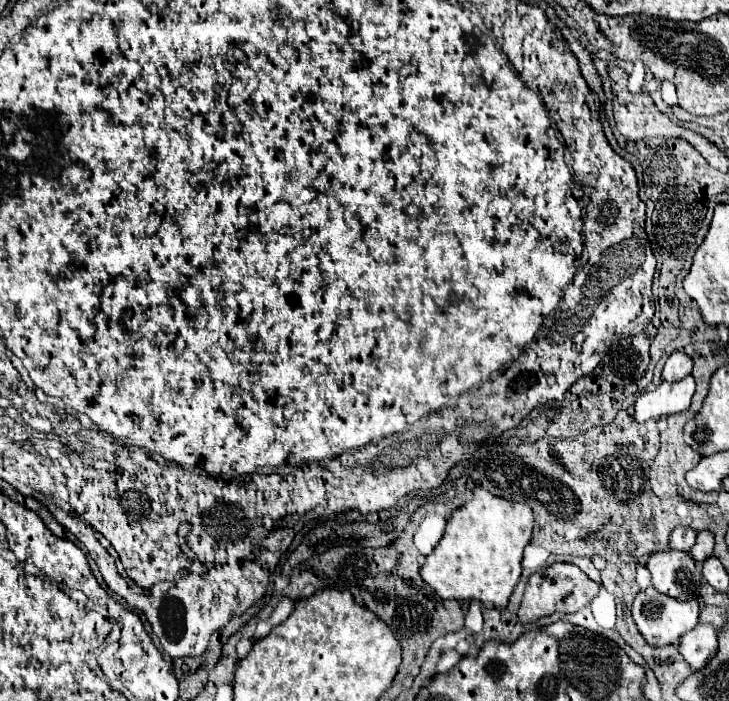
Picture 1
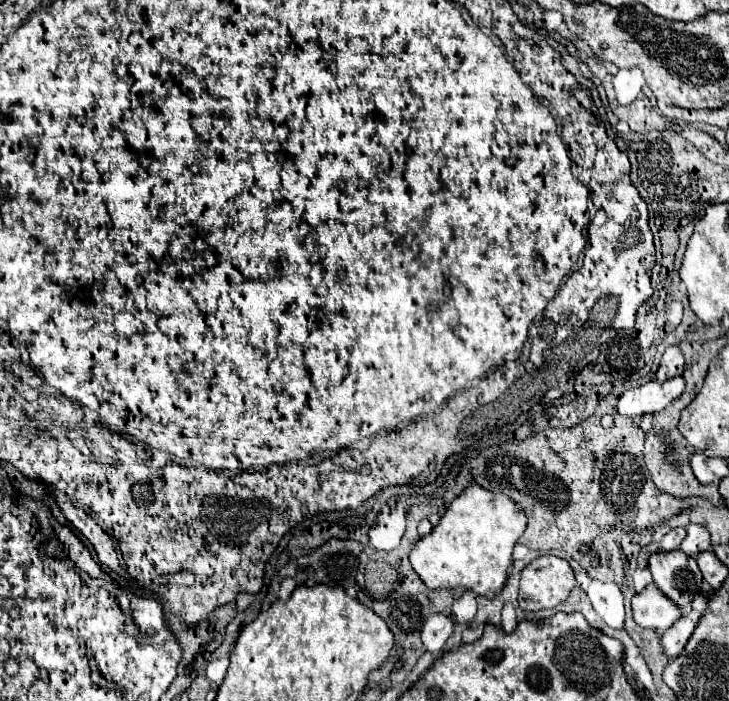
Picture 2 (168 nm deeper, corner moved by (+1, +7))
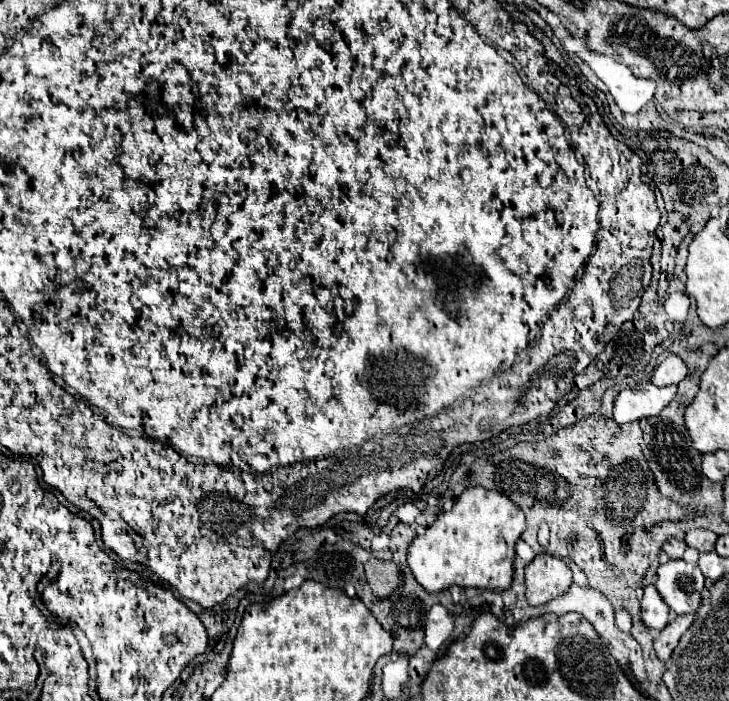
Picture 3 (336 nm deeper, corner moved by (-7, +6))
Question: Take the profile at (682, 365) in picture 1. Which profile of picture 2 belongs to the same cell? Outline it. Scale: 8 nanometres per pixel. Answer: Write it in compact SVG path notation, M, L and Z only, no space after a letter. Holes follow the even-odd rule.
M669 346L661 358L661 364L659 364L659 370L655 374L655 378L659 382L665 382L669 378L675 378L675 376L681 376L683 374L683 366L685 366L685 358L683 358L683 352L677 348L677 346Z

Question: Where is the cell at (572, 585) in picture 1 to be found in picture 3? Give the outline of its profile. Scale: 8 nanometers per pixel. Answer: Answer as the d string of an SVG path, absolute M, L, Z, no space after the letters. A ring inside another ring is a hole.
M541 553L525 565L525 587L529 605L543 605L563 595L571 585L571 569L559 557Z

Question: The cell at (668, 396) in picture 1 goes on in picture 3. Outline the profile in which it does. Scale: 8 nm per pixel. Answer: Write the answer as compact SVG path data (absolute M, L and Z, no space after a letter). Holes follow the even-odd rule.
M647 383L637 389L623 389L615 397L613 421L621 425L659 415L659 411L663 411L663 407L667 407L675 395L677 395L677 385L655 387Z

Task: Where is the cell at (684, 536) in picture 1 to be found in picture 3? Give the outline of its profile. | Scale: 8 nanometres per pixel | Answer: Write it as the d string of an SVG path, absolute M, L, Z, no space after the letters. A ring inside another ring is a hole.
M671 537L665 541L663 545L663 551L669 555L669 559L681 559L683 557L683 551L685 551L685 543L683 539L677 539L677 537Z

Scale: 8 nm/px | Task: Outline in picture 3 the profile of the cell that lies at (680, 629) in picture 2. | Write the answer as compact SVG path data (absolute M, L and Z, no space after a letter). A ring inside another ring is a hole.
M677 615L677 617L673 617L673 621L667 623L665 629L661 629L659 637L653 641L655 655L661 661L667 661L671 657L671 653L677 647L681 635L689 629L691 623L693 623L693 615Z

